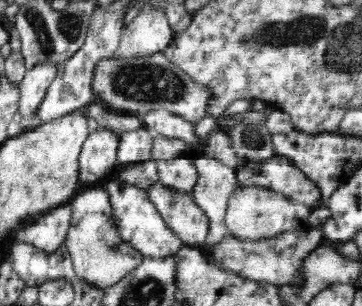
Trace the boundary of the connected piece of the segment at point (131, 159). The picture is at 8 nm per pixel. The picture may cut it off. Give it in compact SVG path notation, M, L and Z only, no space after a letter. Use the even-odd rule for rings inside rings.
M145 127L121 134L117 148L118 164L128 165L150 160L154 136L155 133Z

